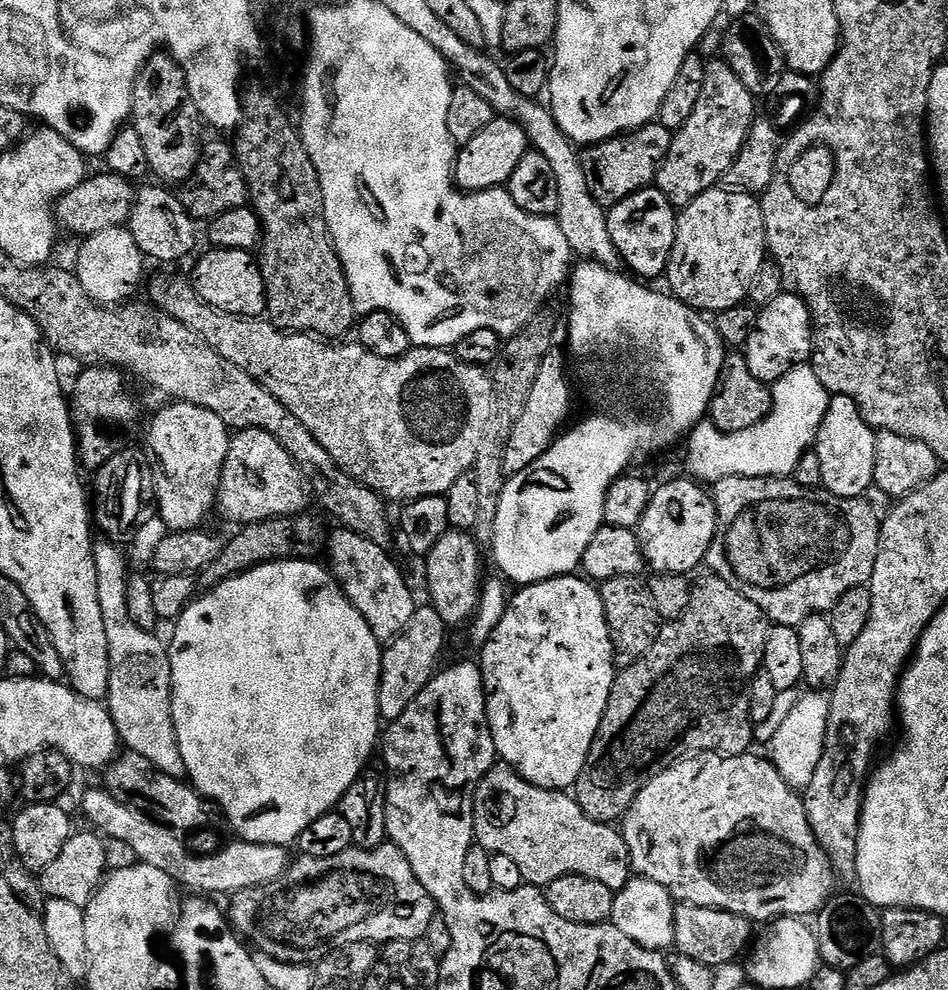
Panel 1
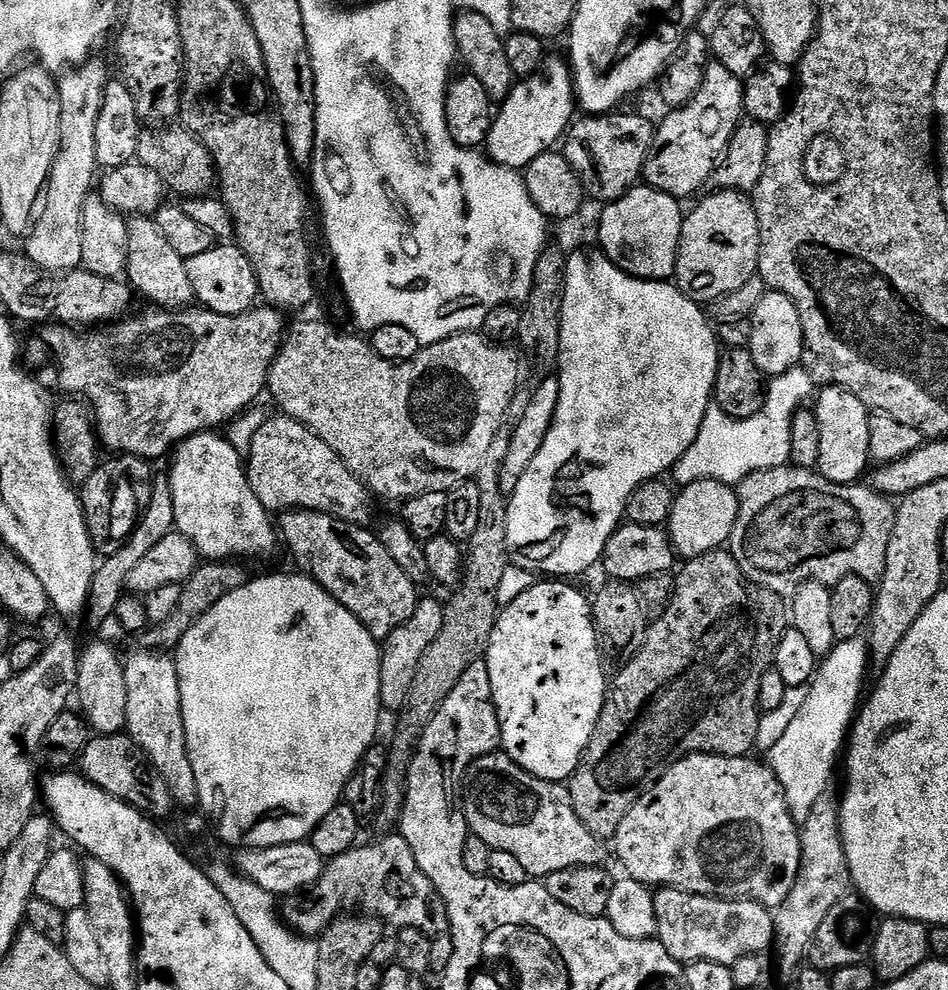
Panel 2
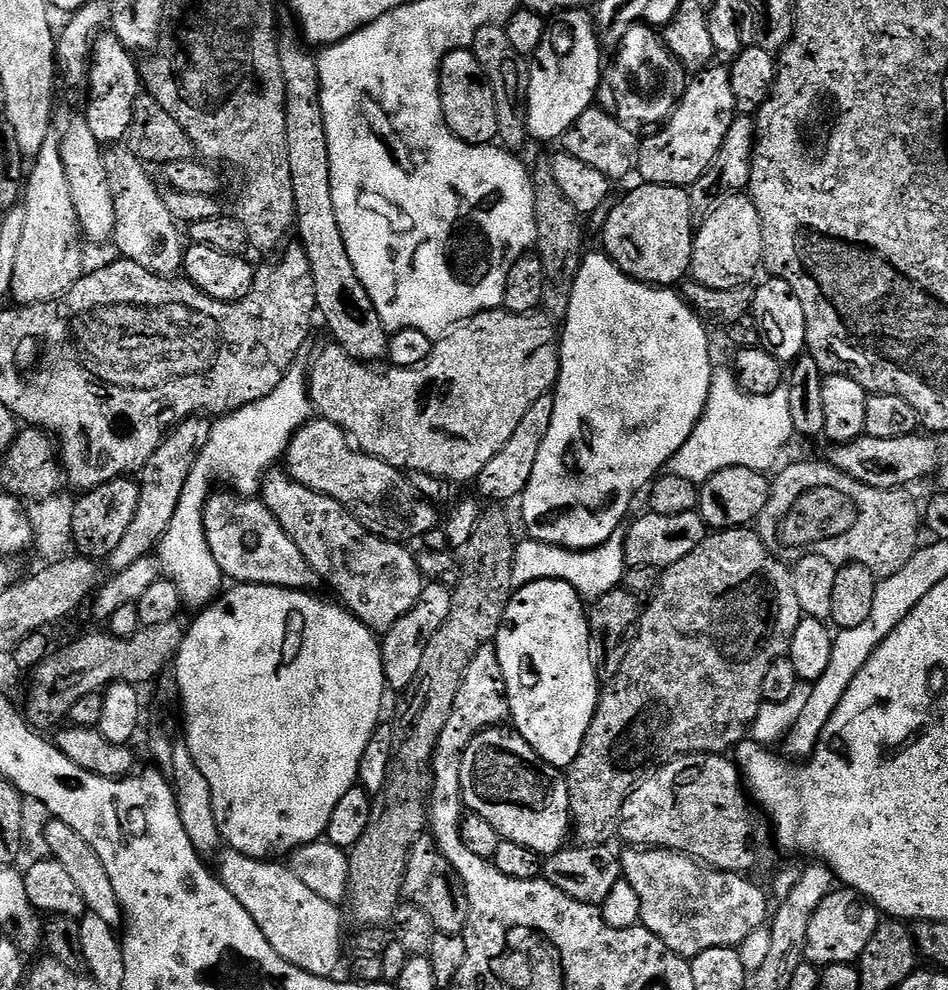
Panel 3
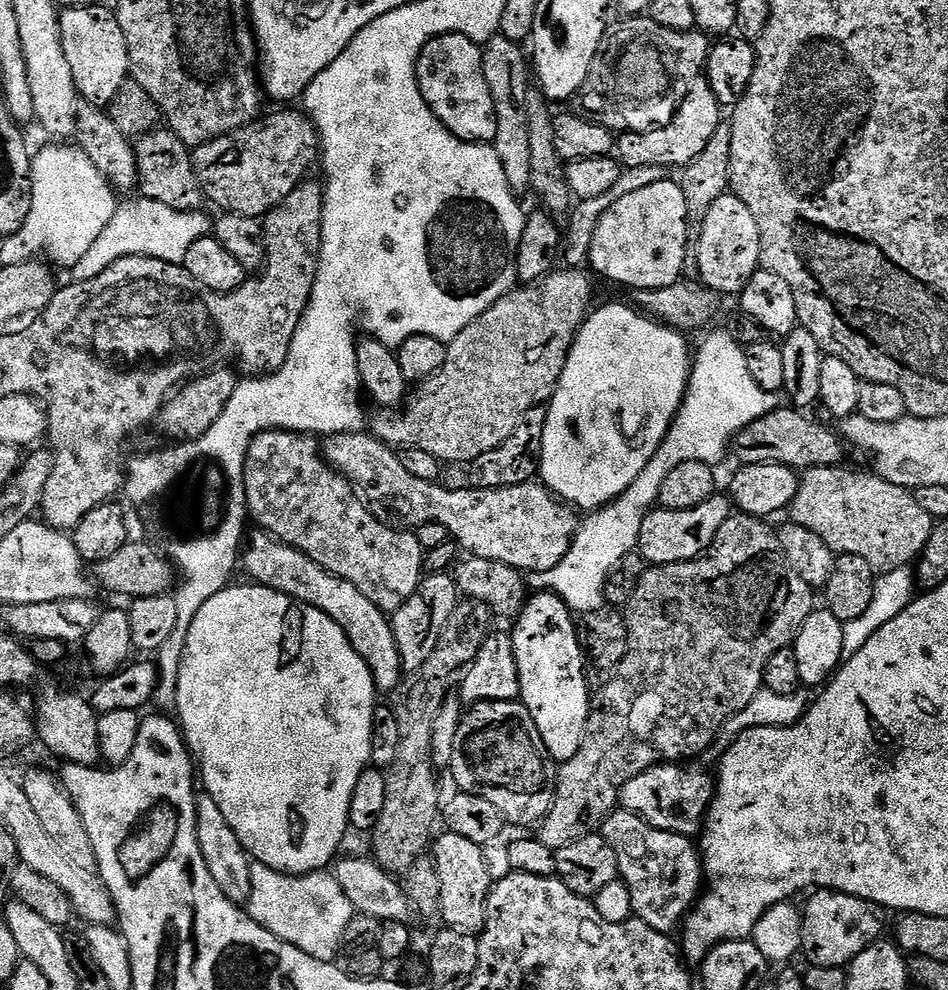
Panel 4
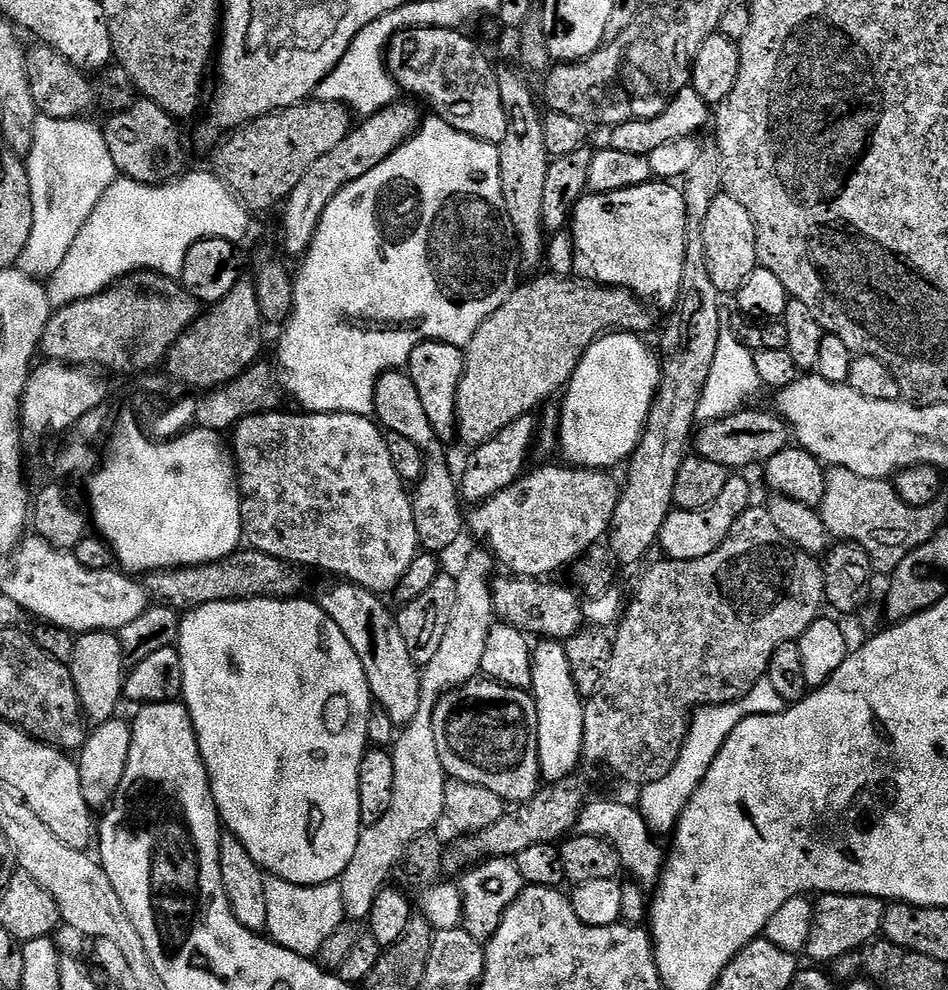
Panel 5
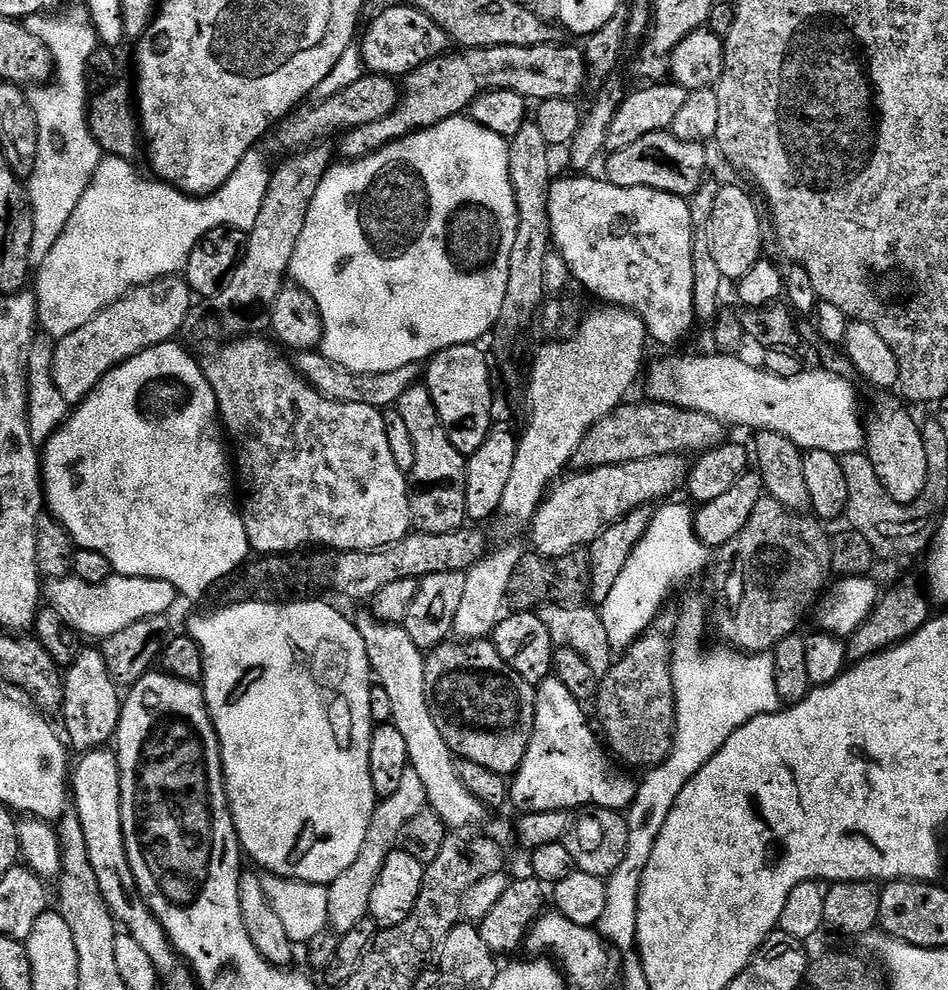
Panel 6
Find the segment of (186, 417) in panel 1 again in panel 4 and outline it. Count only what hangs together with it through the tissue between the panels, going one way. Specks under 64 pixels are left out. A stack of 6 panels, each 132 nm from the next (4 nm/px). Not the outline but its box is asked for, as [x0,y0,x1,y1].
[242,530,405,693]

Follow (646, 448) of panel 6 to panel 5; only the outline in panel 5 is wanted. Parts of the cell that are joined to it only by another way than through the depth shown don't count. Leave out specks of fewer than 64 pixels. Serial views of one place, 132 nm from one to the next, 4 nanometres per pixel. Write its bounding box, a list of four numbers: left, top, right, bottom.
[695,407,790,470]

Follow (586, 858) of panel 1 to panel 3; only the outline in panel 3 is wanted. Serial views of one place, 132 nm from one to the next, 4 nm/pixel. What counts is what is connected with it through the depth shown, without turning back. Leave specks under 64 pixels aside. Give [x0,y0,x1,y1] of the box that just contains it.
[462,727,570,858]

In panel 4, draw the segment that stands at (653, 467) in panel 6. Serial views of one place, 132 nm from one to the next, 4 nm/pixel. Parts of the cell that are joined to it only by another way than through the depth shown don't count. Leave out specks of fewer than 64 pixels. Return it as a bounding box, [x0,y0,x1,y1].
[322,431,577,574]

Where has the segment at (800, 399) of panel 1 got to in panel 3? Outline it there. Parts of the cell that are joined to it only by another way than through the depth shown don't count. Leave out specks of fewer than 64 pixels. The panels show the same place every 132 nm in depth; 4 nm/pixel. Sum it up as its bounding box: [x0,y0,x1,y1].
[666,367,793,486]

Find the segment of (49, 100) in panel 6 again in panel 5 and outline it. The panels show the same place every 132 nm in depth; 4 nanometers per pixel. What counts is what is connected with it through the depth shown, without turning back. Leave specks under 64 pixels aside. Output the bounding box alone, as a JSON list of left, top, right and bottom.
[18,118,118,278]

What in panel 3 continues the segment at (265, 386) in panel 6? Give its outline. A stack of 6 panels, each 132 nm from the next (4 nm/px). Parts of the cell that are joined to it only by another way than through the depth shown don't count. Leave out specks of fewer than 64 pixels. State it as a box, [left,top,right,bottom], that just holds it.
[262,470,426,634]

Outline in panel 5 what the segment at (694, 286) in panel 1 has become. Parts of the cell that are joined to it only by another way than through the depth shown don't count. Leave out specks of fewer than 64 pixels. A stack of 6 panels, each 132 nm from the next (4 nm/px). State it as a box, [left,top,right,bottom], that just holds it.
[704,191,758,294]

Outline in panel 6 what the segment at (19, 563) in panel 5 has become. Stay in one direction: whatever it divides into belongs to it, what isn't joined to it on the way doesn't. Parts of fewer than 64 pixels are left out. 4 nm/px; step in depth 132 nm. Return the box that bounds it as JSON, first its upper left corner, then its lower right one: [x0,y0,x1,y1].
[46,574,178,638]

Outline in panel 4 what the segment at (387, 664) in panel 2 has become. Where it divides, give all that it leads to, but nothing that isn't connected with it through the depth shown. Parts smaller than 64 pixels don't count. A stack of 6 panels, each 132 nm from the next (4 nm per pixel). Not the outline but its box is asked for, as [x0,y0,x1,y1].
[391,571,461,674]

